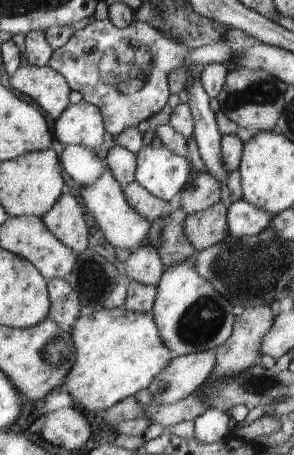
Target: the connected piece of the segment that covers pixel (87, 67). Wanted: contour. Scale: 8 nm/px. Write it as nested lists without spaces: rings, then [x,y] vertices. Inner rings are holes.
[[[107,18],[88,21],[85,28],[74,31],[72,38],[53,52],[47,65],[59,71],[72,90],[82,94],[84,102],[99,107],[108,134],[116,137],[124,129],[137,127],[152,118],[166,106],[170,96],[168,74],[174,68],[191,64],[226,65],[233,56],[233,50],[224,41],[192,48],[140,19],[120,29]]]

